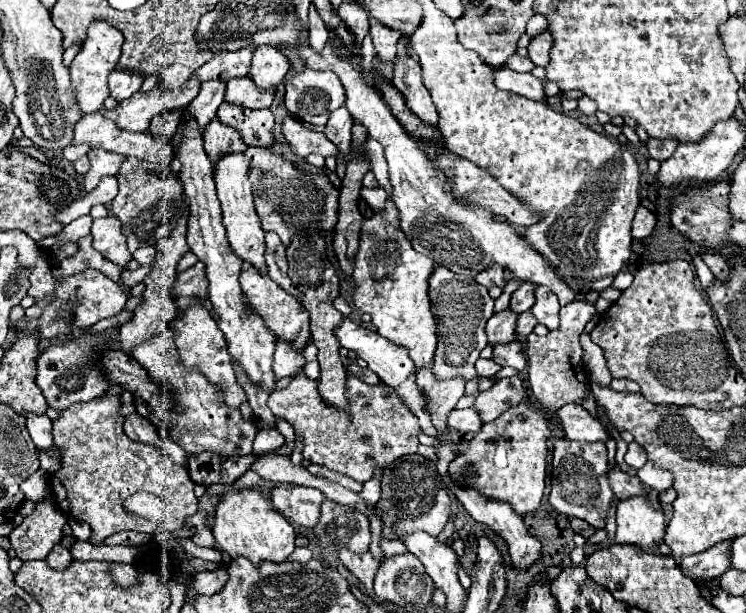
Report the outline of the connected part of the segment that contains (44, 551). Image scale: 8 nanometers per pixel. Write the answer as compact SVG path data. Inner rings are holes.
M45 497L37 503L35 511L11 531L11 547L23 561L45 559L49 555L49 549L53 549L61 541L65 525L67 517L63 515L63 511L57 507L53 497Z

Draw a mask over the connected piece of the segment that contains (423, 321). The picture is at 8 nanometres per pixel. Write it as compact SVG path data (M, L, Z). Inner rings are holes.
M387 201L383 217L373 215L363 221L359 253L355 255L353 279L357 289L353 301L361 311L371 315L371 323L381 337L409 351L417 371L433 363L437 345L435 319L427 295L427 279L433 269L435 263L427 255L421 255L409 247L409 241L399 229L399 213L391 201Z

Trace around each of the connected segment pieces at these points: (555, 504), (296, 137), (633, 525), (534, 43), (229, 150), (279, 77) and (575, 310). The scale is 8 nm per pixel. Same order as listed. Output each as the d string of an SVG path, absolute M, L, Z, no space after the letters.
M553 439L553 459L551 459L551 507L565 517L585 519L595 529L605 527L605 517L613 501L613 491L607 481L607 447L601 441L581 443L571 439Z
M289 115L283 119L283 135L291 149L301 157L307 157L309 153L319 153L323 157L339 157L337 145L333 145L323 133L305 129L297 119Z
M645 497L617 503L617 543L633 543L641 549L657 549L665 537L665 517L647 505Z
M539 33L537 37L531 39L529 43L529 59L535 63L535 65L541 65L541 67L547 67L549 63L549 49L551 49L551 35L549 33Z
M217 119L209 125L209 129L205 129L203 141L205 141L205 151L209 155L209 161L213 165L217 165L217 161L223 159L225 155L241 153L241 149L245 147L239 133L235 129L221 125Z
M259 45L253 55L249 77L259 89L273 89L283 81L287 71L289 61L283 53L277 53L271 45Z
M573 301L561 307L559 311L559 327L549 331L545 337L539 337L535 333L527 335L525 341L525 355L529 363L529 387L533 391L533 397L539 401L539 405L547 411L557 411L559 407L573 403L583 405L585 395L589 391L589 379L583 369L583 349L579 345L579 335L583 333L587 321L595 313L595 305L585 301Z

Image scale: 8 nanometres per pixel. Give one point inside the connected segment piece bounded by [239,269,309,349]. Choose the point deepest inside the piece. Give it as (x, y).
(282, 313)

